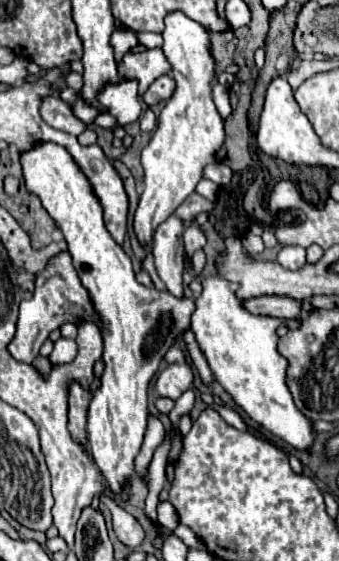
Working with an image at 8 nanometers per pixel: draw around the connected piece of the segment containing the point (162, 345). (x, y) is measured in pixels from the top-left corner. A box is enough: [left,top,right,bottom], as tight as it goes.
[20,143,196,493]

